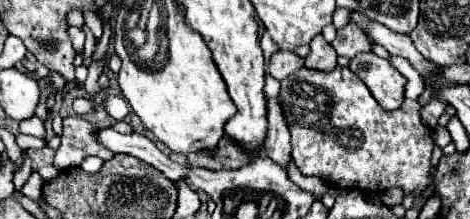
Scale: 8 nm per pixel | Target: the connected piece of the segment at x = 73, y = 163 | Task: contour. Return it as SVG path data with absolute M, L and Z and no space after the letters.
M78 115L64 117L64 131L60 135L62 143L56 149L54 165L60 169L78 167L90 155L98 155L100 159L108 161L112 153L102 149L102 145L98 145L94 133L96 133L96 127L86 119Z

